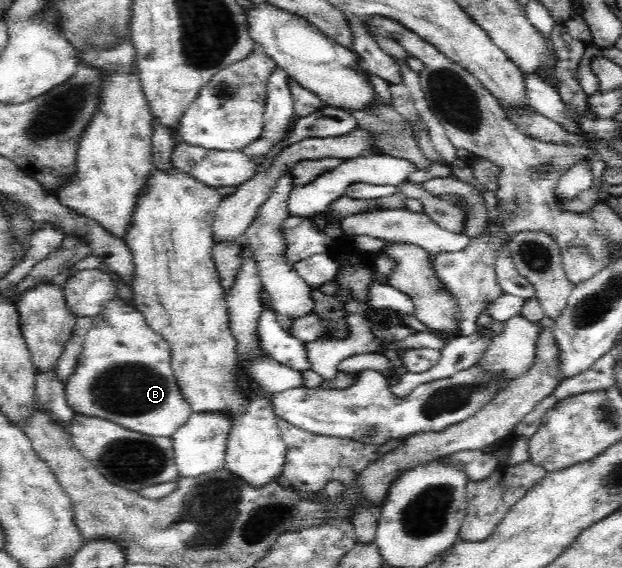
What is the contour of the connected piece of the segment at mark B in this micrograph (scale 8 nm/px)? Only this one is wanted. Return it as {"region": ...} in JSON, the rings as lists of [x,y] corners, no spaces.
{"region":[[[117,297],[97,315],[96,325],[88,333],[78,370],[65,388],[70,406],[78,414],[96,415],[154,437],[170,437],[189,422],[192,406],[182,395],[172,363],[172,348],[145,320],[142,312],[132,305],[124,305]]]}

